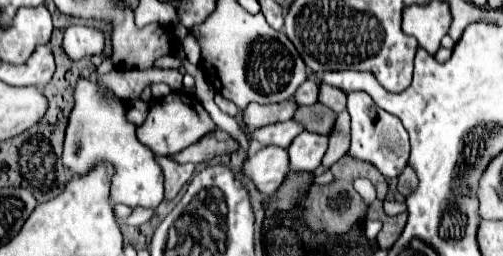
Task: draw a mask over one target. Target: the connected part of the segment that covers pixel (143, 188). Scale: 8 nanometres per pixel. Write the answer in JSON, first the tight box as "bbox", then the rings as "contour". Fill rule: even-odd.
{"bbox":[63,79,163,207],"contour":[[[79,79],[75,89],[75,107],[71,111],[65,133],[63,163],[75,175],[83,175],[97,161],[111,161],[115,165],[111,201],[131,207],[157,207],[163,201],[163,173],[153,159],[153,151],[139,143],[135,127],[125,119],[125,111],[127,107],[123,101],[103,103],[99,97],[99,87],[93,81]]]}

